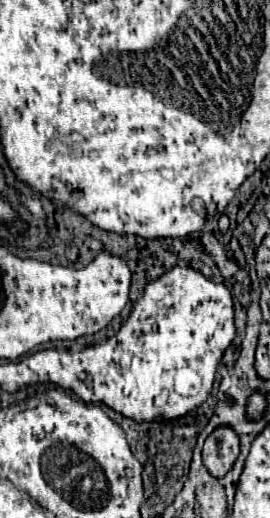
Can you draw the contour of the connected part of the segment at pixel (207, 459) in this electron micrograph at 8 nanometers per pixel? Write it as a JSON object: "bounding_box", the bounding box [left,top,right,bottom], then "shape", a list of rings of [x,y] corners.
{"bounding_box":[202,427,240,477],"shape":[[[226,427],[214,429],[208,435],[202,449],[204,465],[214,477],[224,477],[232,469],[238,453],[240,453],[240,441],[234,435],[234,431]]]}

